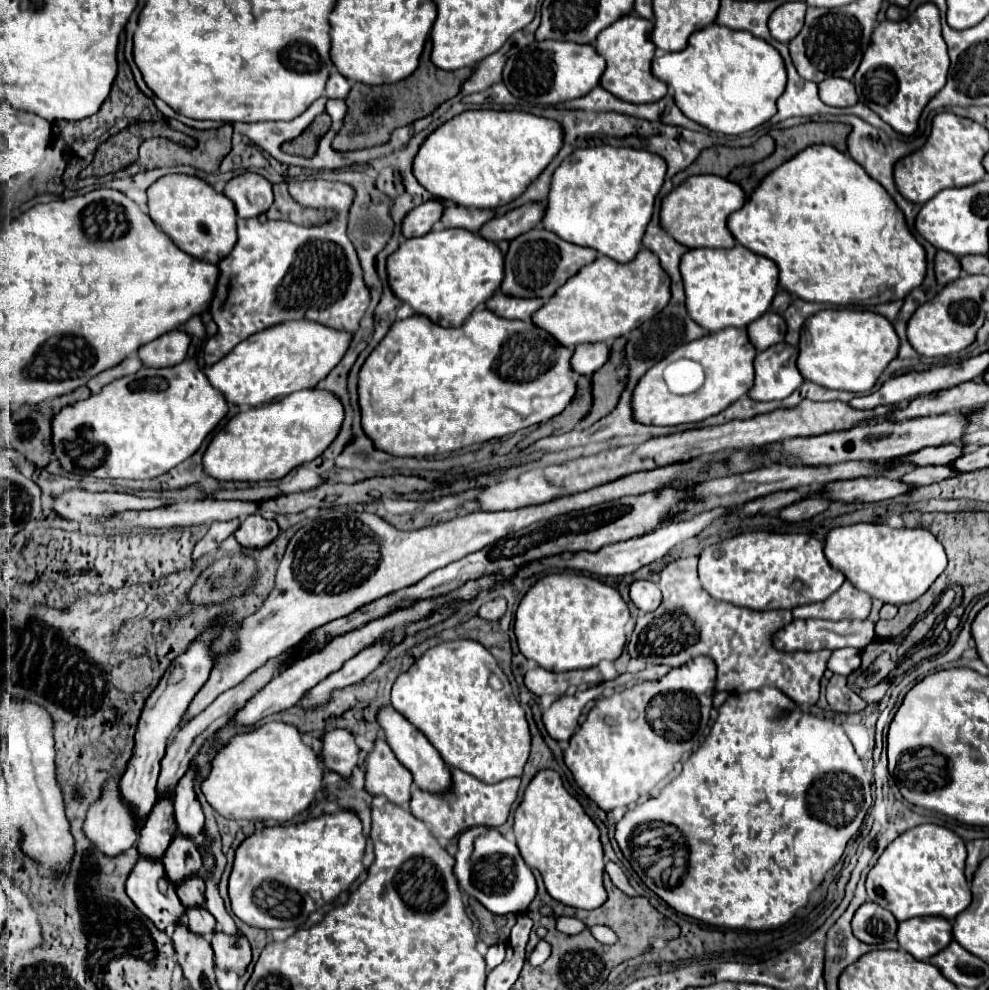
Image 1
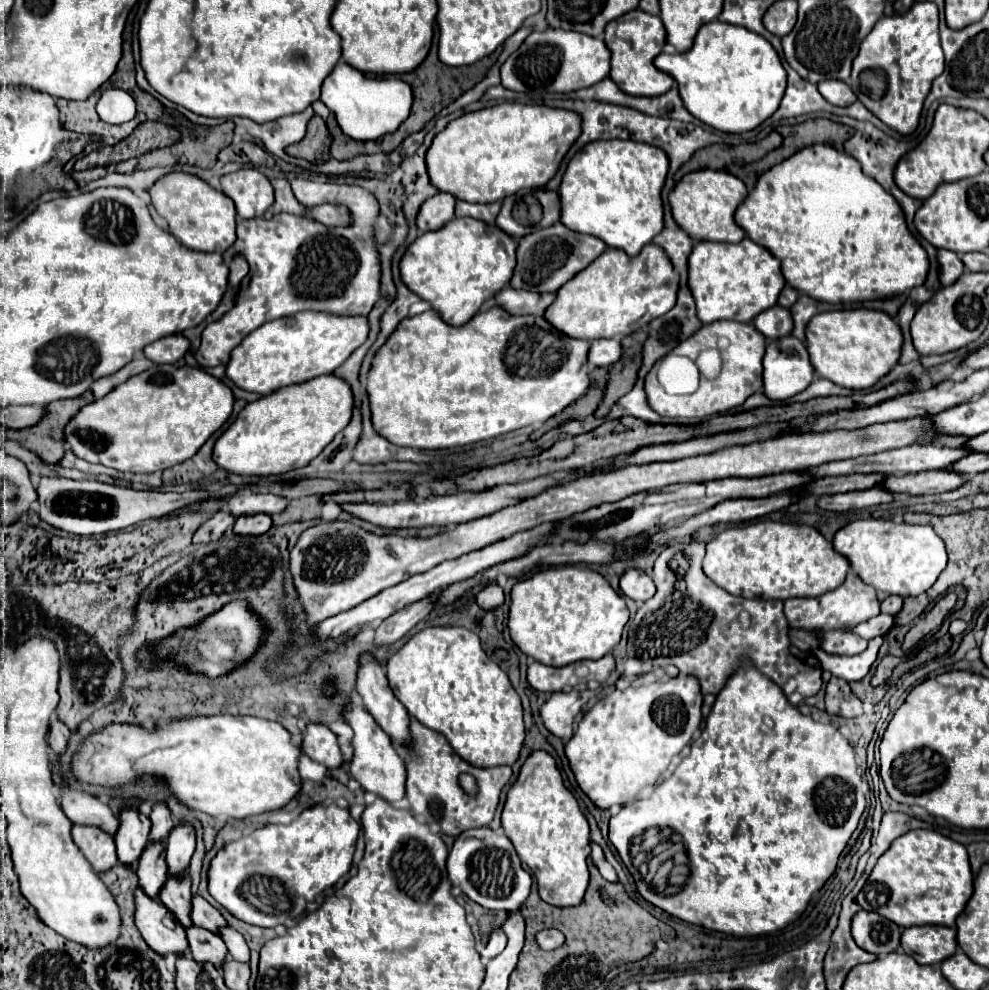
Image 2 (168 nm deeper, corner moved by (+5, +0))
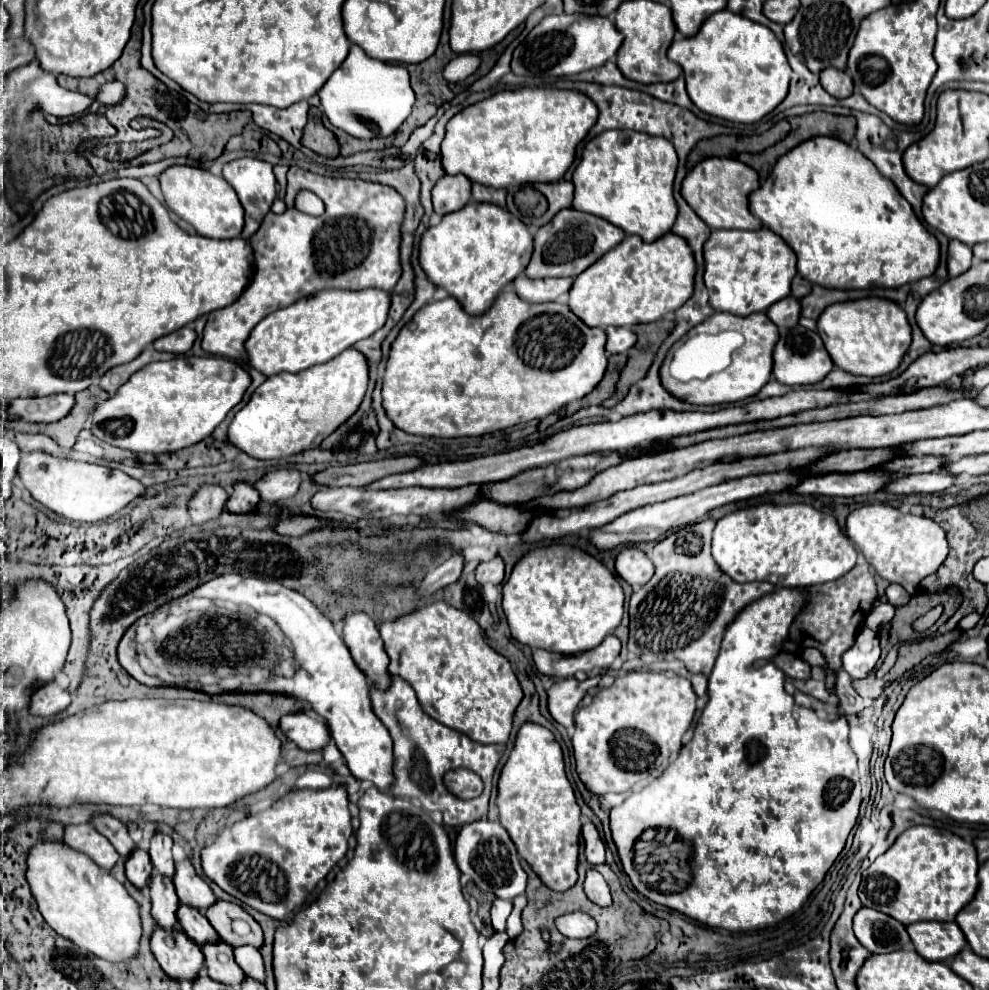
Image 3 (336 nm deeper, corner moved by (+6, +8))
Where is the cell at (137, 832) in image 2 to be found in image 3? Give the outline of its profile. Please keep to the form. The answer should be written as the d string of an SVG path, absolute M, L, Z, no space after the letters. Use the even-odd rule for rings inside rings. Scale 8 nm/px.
M137 850L127 862L125 862L125 868L127 868L127 878L133 886L137 888L147 888L149 886L149 880L151 880L151 872L153 872L153 866L151 866L151 860L149 860L149 854L143 852L143 850Z

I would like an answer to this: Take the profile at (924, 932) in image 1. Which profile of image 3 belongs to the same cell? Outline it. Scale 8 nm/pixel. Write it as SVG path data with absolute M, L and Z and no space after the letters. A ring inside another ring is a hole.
M917 922L907 932L925 960L949 960L967 944L963 930L955 922Z

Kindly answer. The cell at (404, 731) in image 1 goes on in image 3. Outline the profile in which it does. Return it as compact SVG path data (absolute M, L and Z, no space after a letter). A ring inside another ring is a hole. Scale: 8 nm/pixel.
M365 612L349 614L343 618L343 640L357 666L375 684L375 688L385 690L389 686L387 654L383 650L377 624Z

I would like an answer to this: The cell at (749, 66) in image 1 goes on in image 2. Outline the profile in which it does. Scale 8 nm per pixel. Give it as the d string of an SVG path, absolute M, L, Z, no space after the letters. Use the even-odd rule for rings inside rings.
M718 20L698 30L690 50L682 54L662 52L656 56L654 66L674 78L684 108L720 132L740 134L754 130L776 112L786 90L786 70L772 44L742 26Z

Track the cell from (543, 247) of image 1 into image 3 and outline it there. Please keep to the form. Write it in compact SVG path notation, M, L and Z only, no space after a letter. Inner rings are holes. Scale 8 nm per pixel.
M565 208L559 214L555 214L555 218L549 224L537 230L533 258L525 274L529 278L577 276L583 270L587 270L591 264L595 264L603 254L613 250L623 238L625 238L625 232L613 226L611 222L587 212L579 212L575 208Z

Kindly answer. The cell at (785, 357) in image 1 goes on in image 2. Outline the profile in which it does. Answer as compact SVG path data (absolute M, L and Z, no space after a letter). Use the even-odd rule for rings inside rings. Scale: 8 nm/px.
M792 336L770 340L762 364L764 394L770 400L788 400L808 388L814 378L804 342Z

